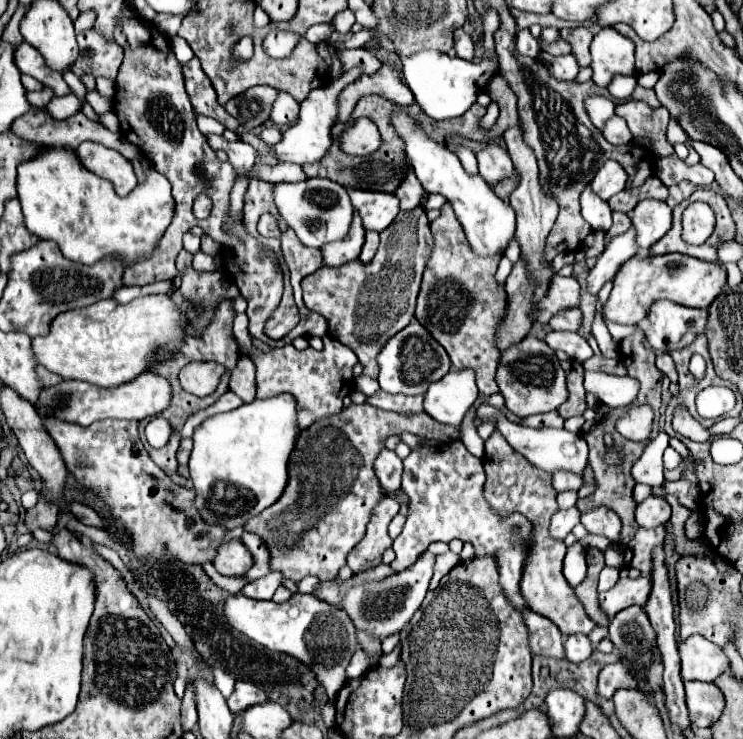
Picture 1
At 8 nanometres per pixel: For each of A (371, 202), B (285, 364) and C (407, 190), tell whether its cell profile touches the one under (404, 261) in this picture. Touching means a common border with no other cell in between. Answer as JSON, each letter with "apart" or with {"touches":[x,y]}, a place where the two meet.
{"A":{"touches":[391,222]},"B":{"touches":[345,345]},"C":{"touches":[410,210]}}

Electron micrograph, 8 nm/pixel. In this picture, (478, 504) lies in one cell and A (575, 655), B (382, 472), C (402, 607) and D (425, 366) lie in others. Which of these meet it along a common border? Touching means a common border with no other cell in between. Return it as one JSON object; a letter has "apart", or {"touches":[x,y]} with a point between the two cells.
{"A":{"touches":[563,647]},"B":{"touches":[401,474]},"C":{"touches":[410,565]},"D":"apart"}

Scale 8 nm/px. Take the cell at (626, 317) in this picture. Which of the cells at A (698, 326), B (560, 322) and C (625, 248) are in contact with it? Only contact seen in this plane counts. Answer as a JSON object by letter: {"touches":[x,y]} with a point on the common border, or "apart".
{"A":{"touches":[673,302]},"B":"apart","C":{"touches":[622,264]}}

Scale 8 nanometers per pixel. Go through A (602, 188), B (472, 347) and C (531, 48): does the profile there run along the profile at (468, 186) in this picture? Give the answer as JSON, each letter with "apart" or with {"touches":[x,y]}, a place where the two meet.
{"A":"apart","B":{"touches":[466,237]},"C":"apart"}

